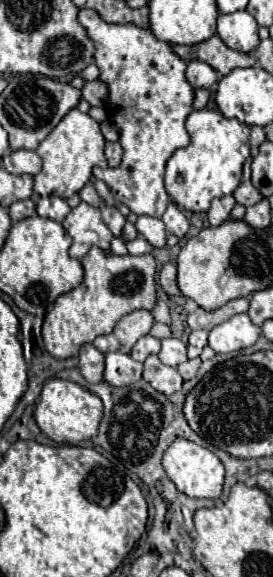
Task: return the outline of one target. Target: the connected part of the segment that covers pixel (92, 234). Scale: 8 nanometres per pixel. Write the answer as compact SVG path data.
M81 202L77 208L73 208L65 216L63 228L73 238L73 244L69 248L69 254L73 258L81 260L93 246L101 248L105 254L111 254L113 234L101 220L99 208L87 204L87 202Z

